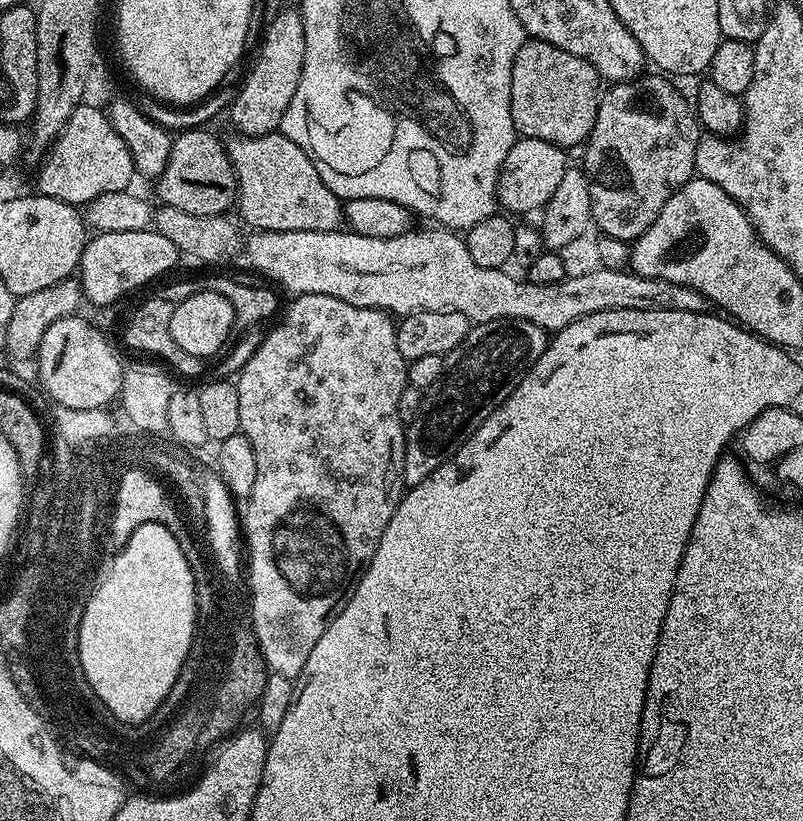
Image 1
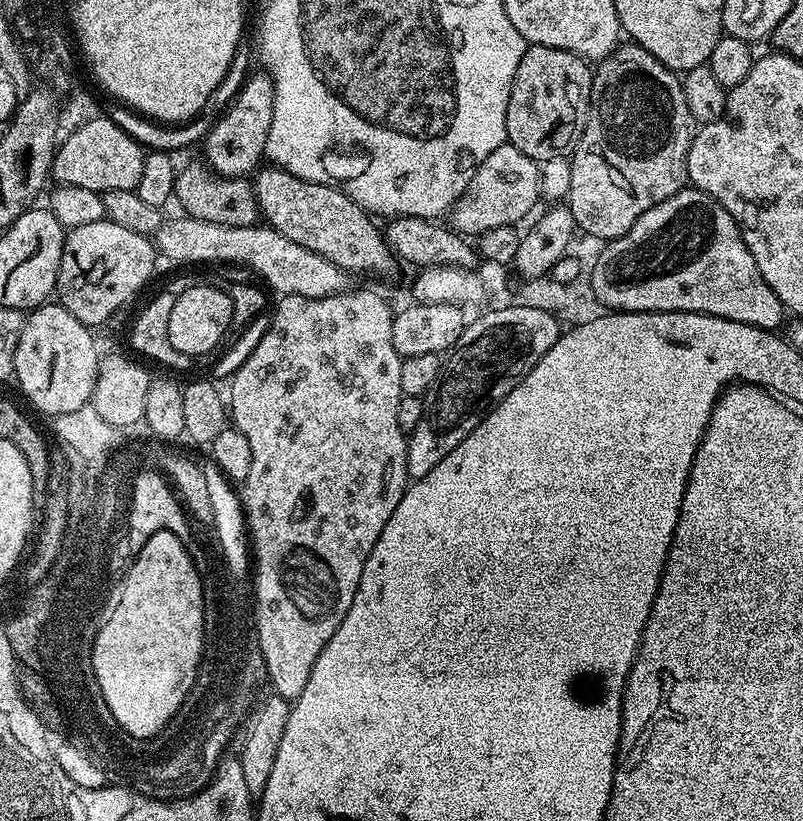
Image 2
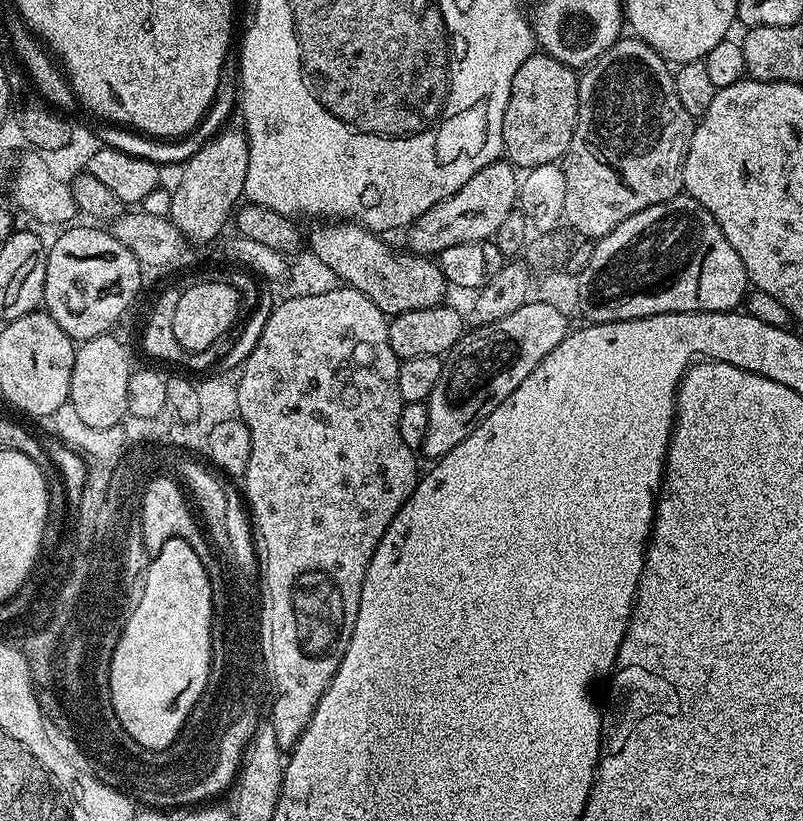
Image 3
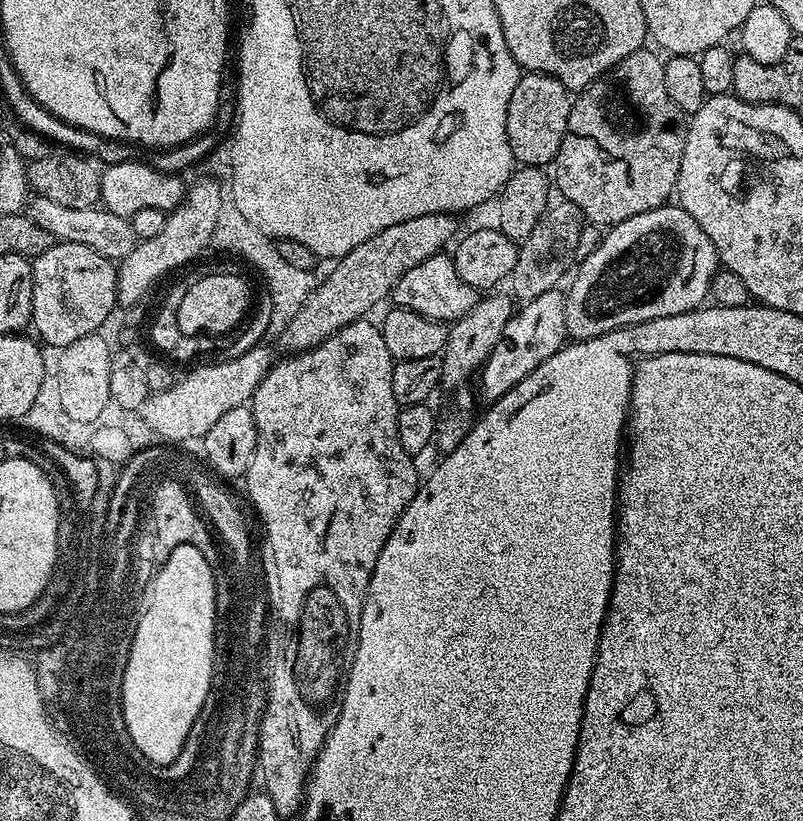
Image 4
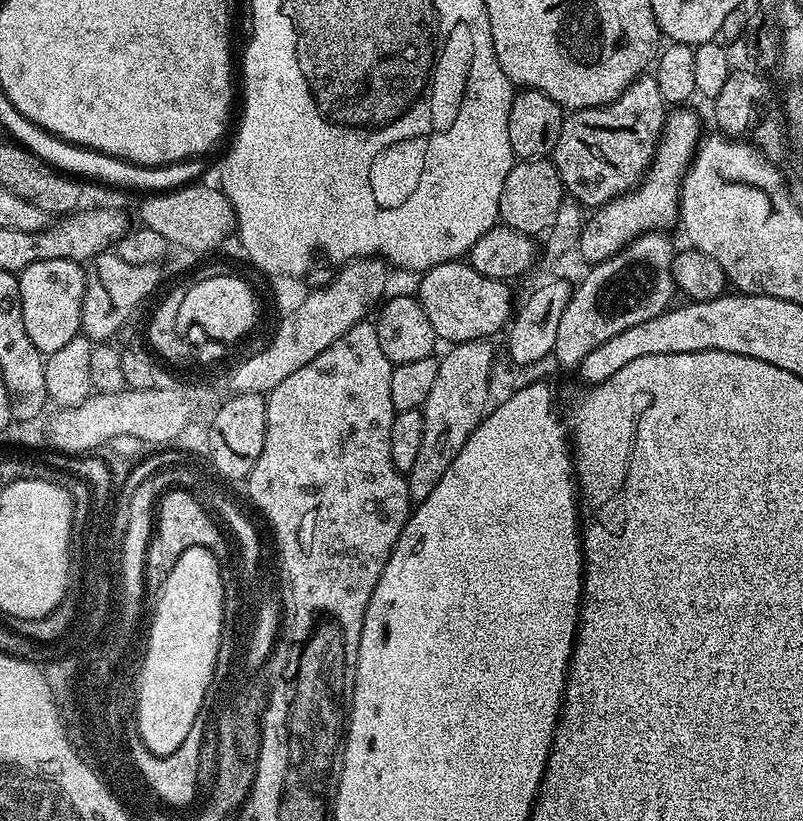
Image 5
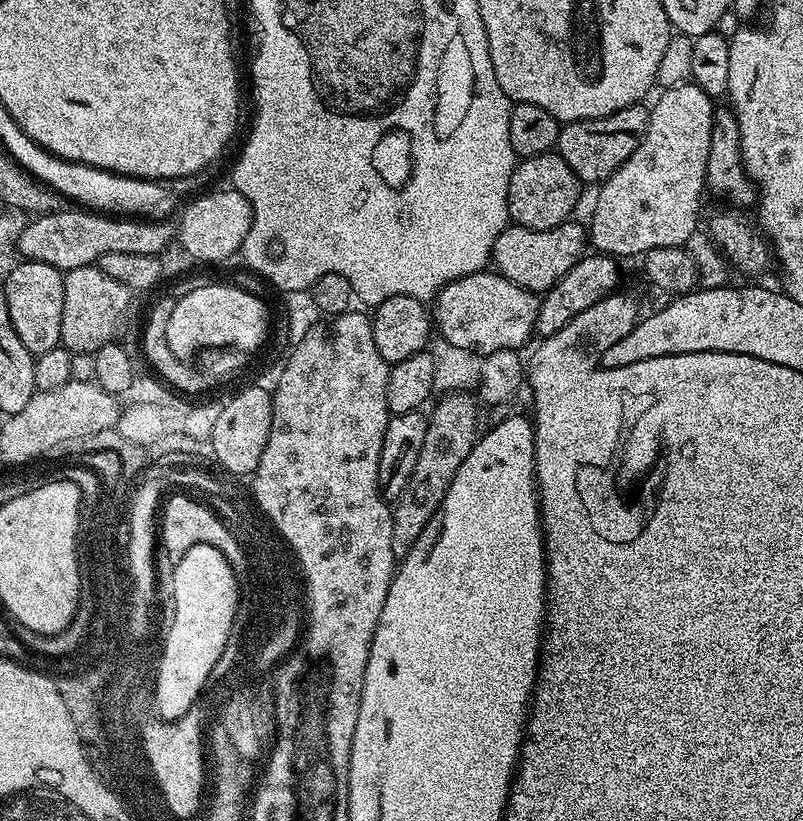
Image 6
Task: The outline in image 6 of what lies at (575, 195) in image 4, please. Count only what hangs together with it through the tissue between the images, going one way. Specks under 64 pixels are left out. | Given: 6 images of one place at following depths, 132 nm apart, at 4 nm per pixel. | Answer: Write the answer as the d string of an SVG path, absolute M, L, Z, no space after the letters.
M643 103L632 104L597 120L573 120L565 123L556 139L555 151L574 170L574 174L585 185L599 186L634 154L648 129L649 109Z

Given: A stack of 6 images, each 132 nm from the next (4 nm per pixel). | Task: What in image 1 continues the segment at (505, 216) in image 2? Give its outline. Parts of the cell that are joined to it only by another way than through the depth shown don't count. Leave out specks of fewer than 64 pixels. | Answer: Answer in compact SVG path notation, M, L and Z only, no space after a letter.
M520 136L510 146L510 154L506 154L504 170L496 183L496 194L501 209L512 212L532 212L543 209L548 199L558 190L558 182L562 182L562 174L570 166L569 153L556 144L542 142L542 138Z

